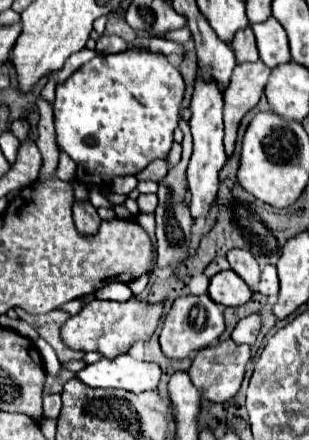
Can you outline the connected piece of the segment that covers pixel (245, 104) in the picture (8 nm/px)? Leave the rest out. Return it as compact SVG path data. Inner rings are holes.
M261 60L253 64L237 64L231 76L231 82L225 90L225 110L223 110L223 122L225 122L225 152L231 156L235 138L237 138L237 126L241 118L259 102L263 96L267 78L271 74L271 68L263 64Z

